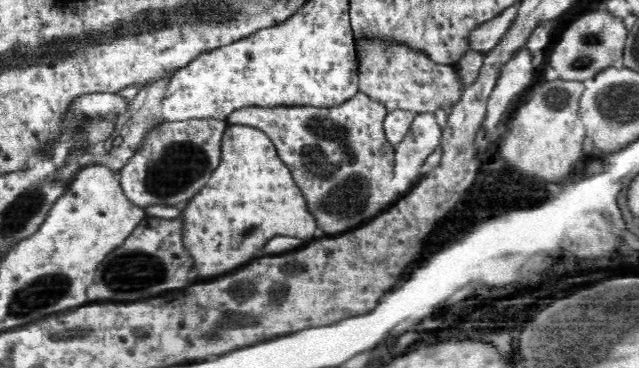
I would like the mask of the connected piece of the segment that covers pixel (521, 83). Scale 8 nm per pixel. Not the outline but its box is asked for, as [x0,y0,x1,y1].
[483,47,535,128]

